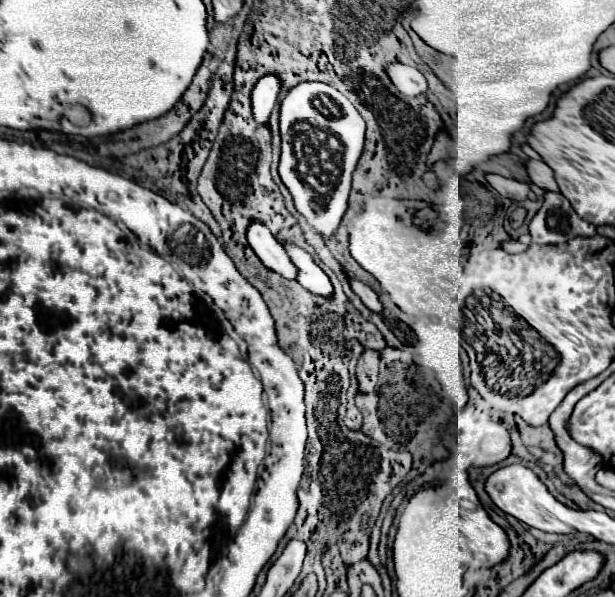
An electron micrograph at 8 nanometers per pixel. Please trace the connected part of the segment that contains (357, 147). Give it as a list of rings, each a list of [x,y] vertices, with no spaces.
[[[316,81],[298,83],[296,87],[288,91],[288,95],[282,101],[282,107],[280,107],[282,155],[280,155],[278,171],[284,185],[290,189],[294,197],[296,209],[300,211],[302,217],[306,217],[306,221],[320,235],[332,235],[338,229],[342,215],[346,213],[352,171],[364,149],[364,131],[366,131],[366,123],[362,115],[342,93],[338,93],[338,89],[334,89],[328,83],[316,83]]]

